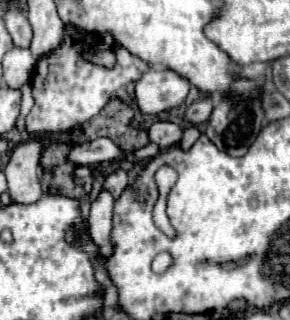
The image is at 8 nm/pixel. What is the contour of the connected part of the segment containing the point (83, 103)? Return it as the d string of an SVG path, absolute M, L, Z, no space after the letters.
M66 27L64 41L60 43L60 47L56 47L54 51L50 51L48 55L36 61L34 73L30 77L34 107L26 117L26 131L30 135L72 131L76 125L98 115L98 111L112 99L112 95L118 89L126 87L132 81L138 81L150 69L146 61L138 59L124 47L114 47L116 65L112 69L94 65L92 61L86 61L82 57L82 51L90 47L94 49L96 43L98 43L98 37L94 33Z

